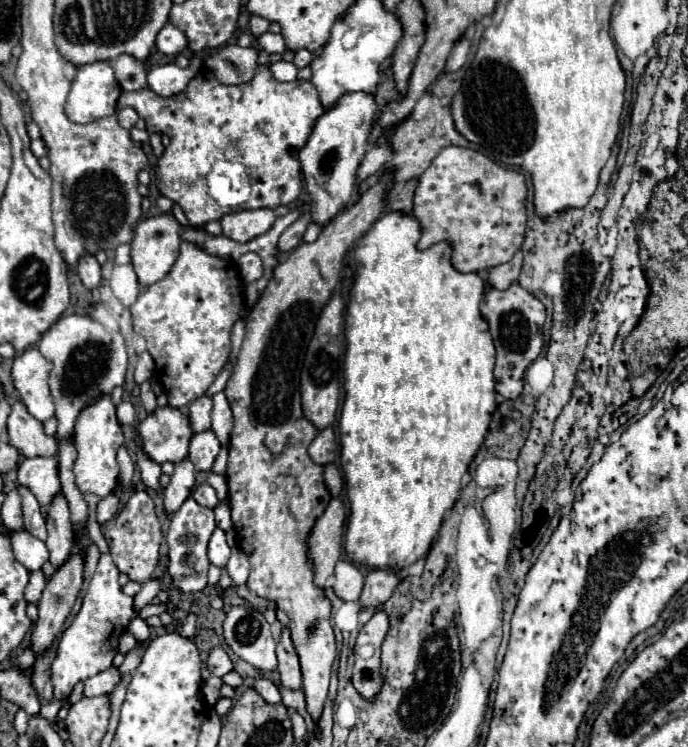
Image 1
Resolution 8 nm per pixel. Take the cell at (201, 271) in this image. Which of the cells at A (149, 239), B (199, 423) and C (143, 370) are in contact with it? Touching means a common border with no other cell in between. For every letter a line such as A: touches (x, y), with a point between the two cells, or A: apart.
A: touches (168, 270)
B: touches (194, 400)
C: touches (154, 362)

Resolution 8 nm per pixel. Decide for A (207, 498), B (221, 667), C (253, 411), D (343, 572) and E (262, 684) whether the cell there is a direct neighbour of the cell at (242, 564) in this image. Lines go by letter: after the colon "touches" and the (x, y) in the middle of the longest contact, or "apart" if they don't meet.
A: apart
B: apart
C: touches (248, 561)
D: apart
E: apart

